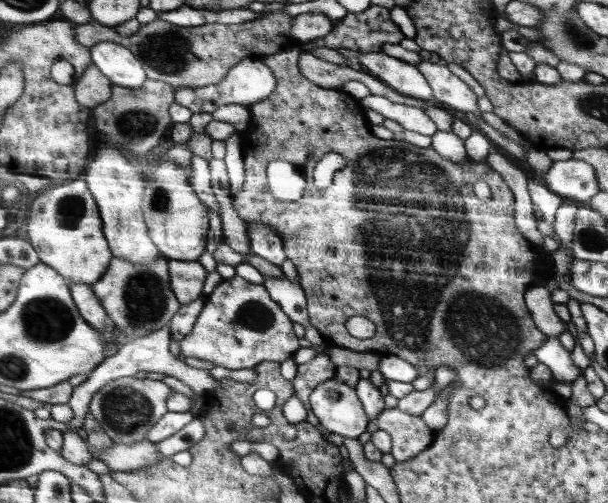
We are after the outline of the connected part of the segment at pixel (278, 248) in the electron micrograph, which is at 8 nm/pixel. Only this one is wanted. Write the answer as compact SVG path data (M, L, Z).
M249 225L247 227L250 249L260 257L267 259L274 265L279 265L287 258L283 241L268 225Z

